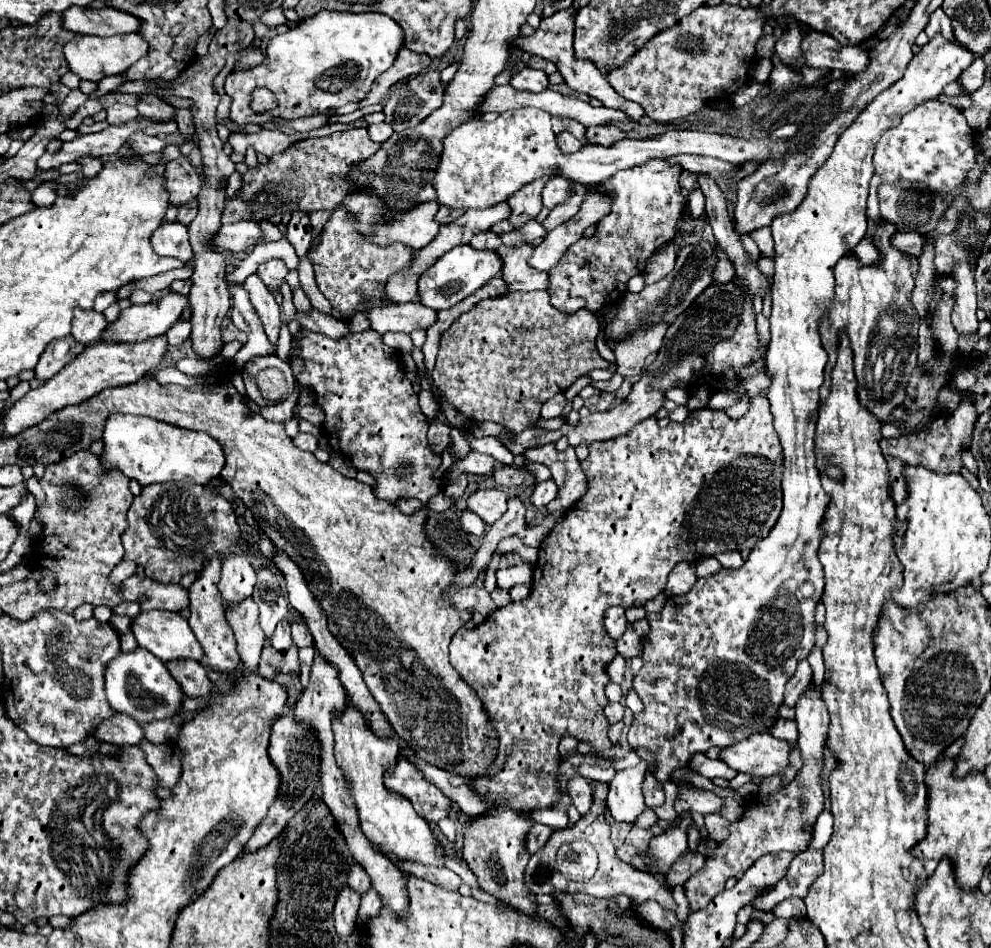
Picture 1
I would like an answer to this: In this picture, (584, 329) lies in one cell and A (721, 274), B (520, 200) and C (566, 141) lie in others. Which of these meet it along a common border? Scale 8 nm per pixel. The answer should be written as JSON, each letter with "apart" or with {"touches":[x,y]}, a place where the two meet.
{"A":"apart","B":"apart","C":"apart"}

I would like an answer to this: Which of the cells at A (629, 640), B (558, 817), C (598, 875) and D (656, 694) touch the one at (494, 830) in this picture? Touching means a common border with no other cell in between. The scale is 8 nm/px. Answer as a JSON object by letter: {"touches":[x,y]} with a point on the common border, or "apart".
{"A":{"touches":[615,647]},"B":{"touches":[540,809]},"C":{"touches":[523,874]},"D":{"touches":[782,470]}}

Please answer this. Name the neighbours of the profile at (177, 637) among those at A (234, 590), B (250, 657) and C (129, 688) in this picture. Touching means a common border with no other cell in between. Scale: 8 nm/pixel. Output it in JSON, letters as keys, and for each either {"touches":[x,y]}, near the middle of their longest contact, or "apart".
{"A":"apart","B":"apart","C":{"touches":[152,653]}}

